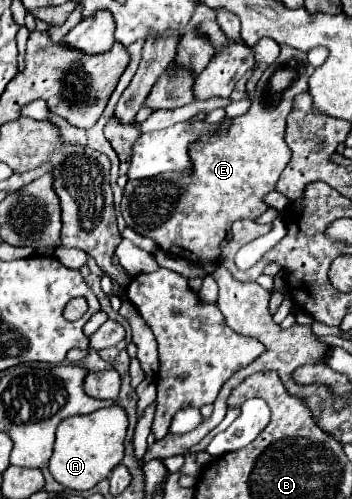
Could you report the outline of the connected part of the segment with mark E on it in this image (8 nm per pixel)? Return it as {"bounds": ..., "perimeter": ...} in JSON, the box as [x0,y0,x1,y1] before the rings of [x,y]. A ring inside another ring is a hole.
{"bounds":[121,52,313,264],"perimeter":[[[279,52],[279,58],[263,72],[259,78],[251,108],[234,118],[231,125],[217,134],[205,134],[205,138],[199,138],[189,146],[189,158],[193,158],[193,170],[189,174],[157,174],[153,178],[141,178],[141,180],[129,180],[123,192],[121,200],[121,214],[129,228],[133,228],[137,234],[151,238],[161,250],[167,254],[185,258],[195,264],[203,262],[217,262],[221,256],[221,246],[231,234],[231,224],[241,218],[257,218],[267,210],[267,204],[263,204],[263,196],[271,192],[279,180],[279,174],[287,166],[291,158],[291,150],[285,144],[285,118],[291,112],[293,98],[299,92],[307,90],[307,80],[313,74],[313,68],[309,66],[305,52]],[[273,76],[283,76],[283,84],[271,86]]]}

